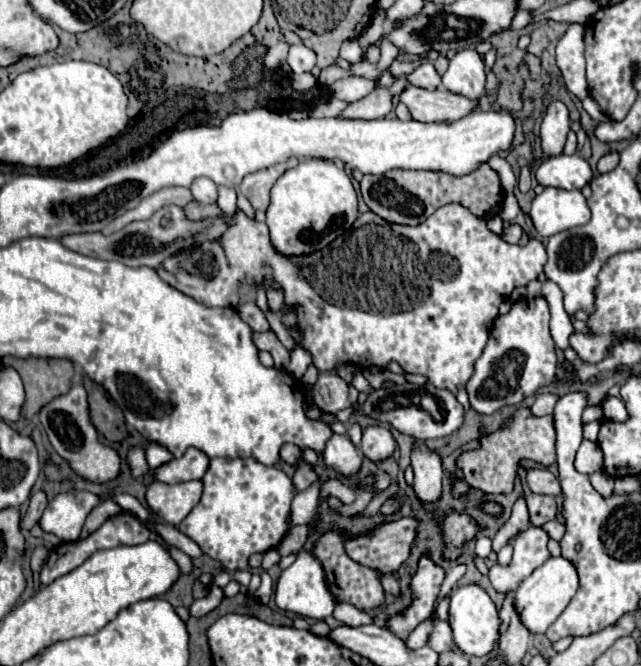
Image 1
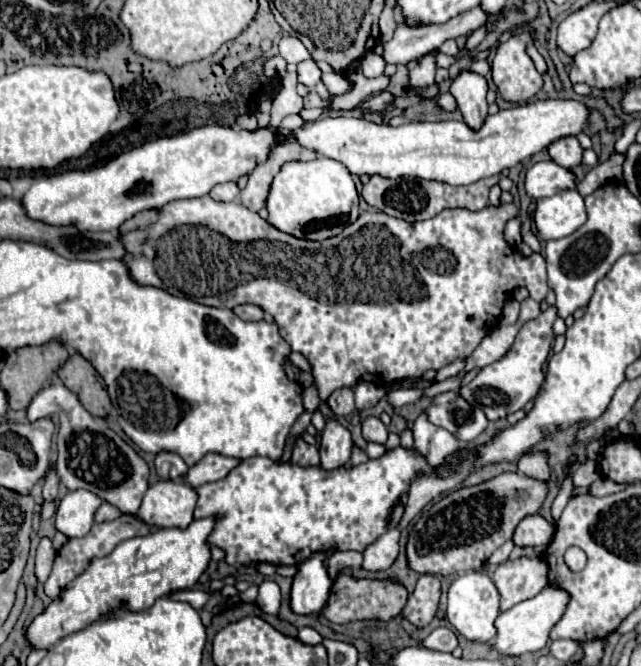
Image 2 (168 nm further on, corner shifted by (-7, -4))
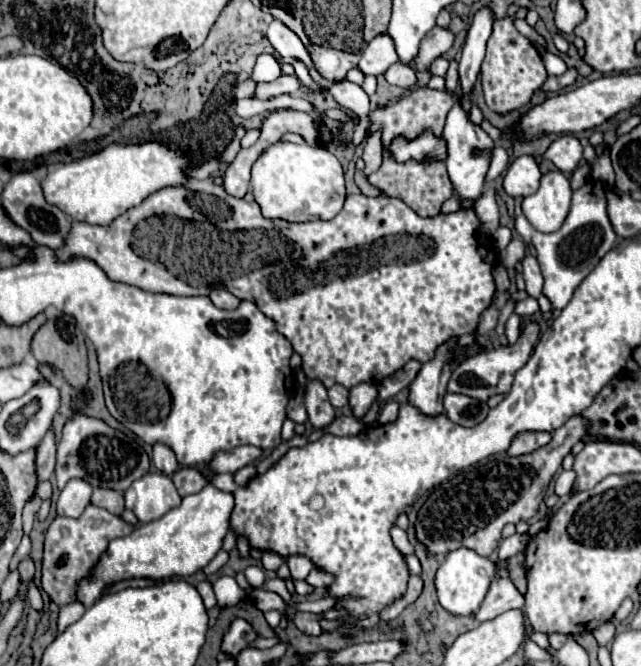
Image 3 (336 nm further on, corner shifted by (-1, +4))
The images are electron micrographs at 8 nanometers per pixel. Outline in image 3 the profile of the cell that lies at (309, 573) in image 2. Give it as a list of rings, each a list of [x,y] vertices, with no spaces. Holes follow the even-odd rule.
[[[297,554],[297,556],[289,556],[287,558],[287,566],[289,566],[289,572],[291,572],[291,576],[295,580],[305,580],[309,570],[313,568],[313,562],[307,556]]]

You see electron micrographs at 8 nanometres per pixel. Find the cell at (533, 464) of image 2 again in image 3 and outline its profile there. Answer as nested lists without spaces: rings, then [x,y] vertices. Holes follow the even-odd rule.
[[[521,432],[513,438],[513,444],[509,446],[507,454],[509,456],[521,456],[521,454],[529,454],[537,448],[541,448],[543,444],[547,444],[551,440],[549,432]]]

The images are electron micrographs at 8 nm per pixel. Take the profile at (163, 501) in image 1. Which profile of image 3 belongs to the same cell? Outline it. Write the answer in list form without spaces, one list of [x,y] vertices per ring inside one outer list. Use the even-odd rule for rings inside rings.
[[[145,474],[125,490],[125,508],[133,510],[141,524],[161,518],[179,504],[181,496],[165,474]]]

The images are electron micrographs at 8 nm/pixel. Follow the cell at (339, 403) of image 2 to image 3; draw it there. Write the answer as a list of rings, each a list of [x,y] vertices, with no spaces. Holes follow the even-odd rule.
[[[335,384],[329,388],[329,402],[335,406],[335,408],[343,408],[349,400],[349,390],[343,388],[341,384]]]

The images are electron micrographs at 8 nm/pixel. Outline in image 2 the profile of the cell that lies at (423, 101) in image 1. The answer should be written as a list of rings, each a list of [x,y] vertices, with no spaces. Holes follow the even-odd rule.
[[[449,92],[441,94],[439,98],[435,98],[435,104],[437,104],[441,110],[445,110],[445,112],[455,112],[455,110],[457,110],[457,102],[455,102],[455,98],[453,98]]]

